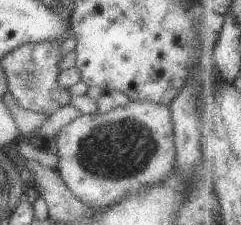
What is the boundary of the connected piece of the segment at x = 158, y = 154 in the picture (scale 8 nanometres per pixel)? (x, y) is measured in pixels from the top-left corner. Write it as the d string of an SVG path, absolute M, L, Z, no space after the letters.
M130 101L102 114L81 114L61 127L53 139L57 155L57 172L79 201L90 208L105 209L127 195L143 191L153 183L161 183L174 169L175 149L173 125L168 105L153 101Z

